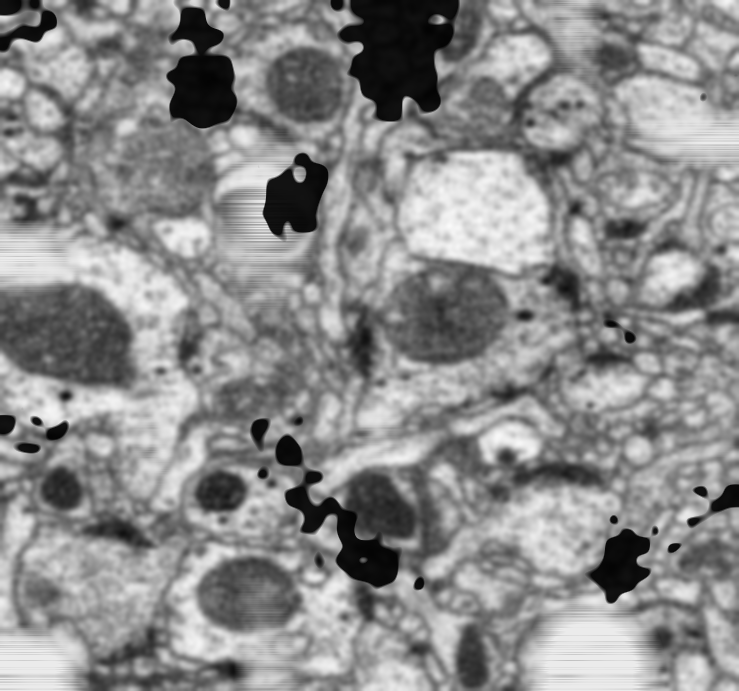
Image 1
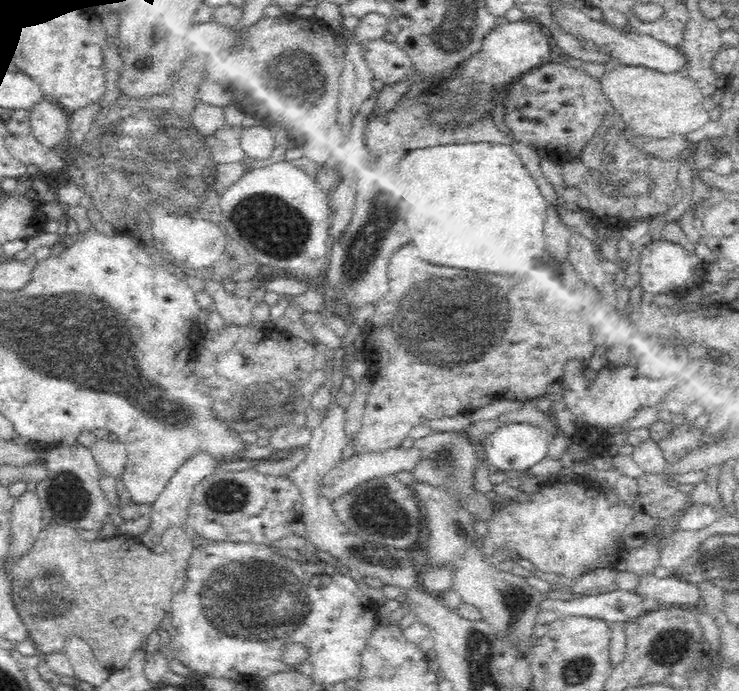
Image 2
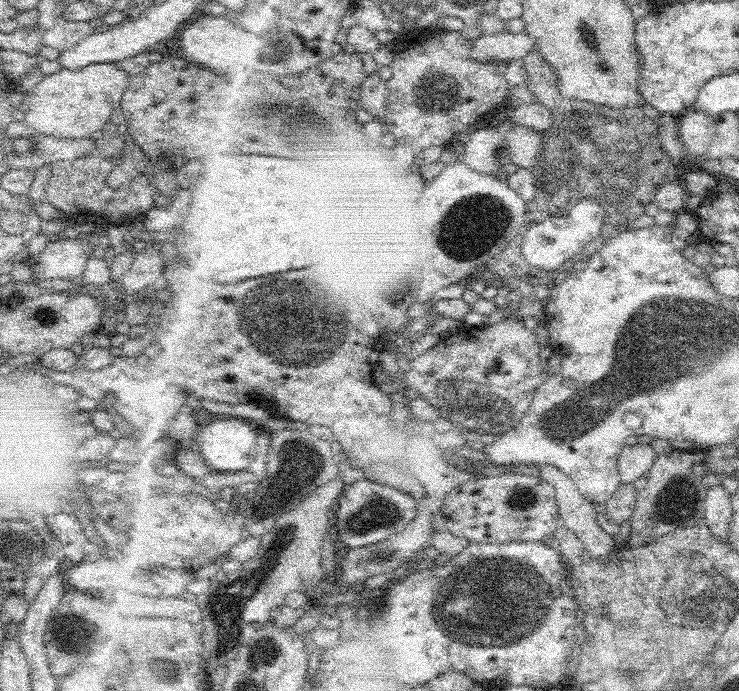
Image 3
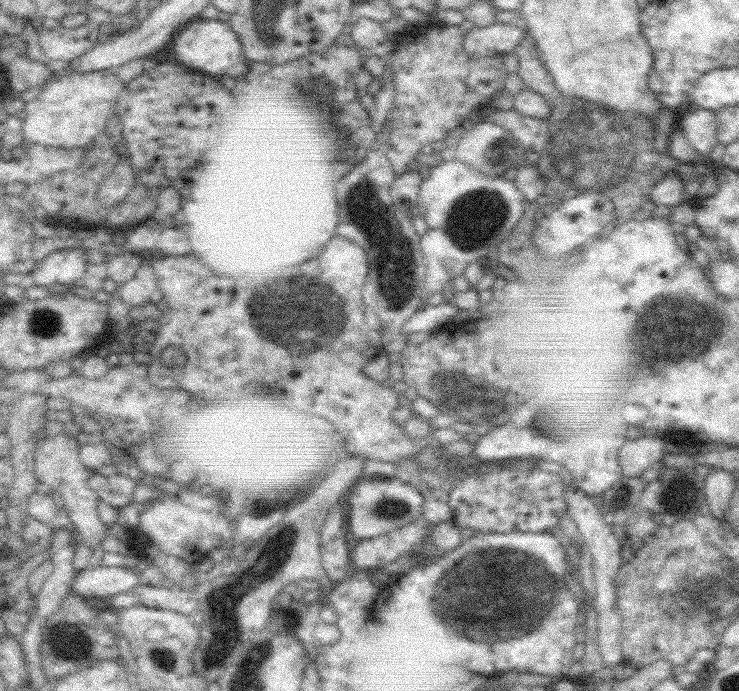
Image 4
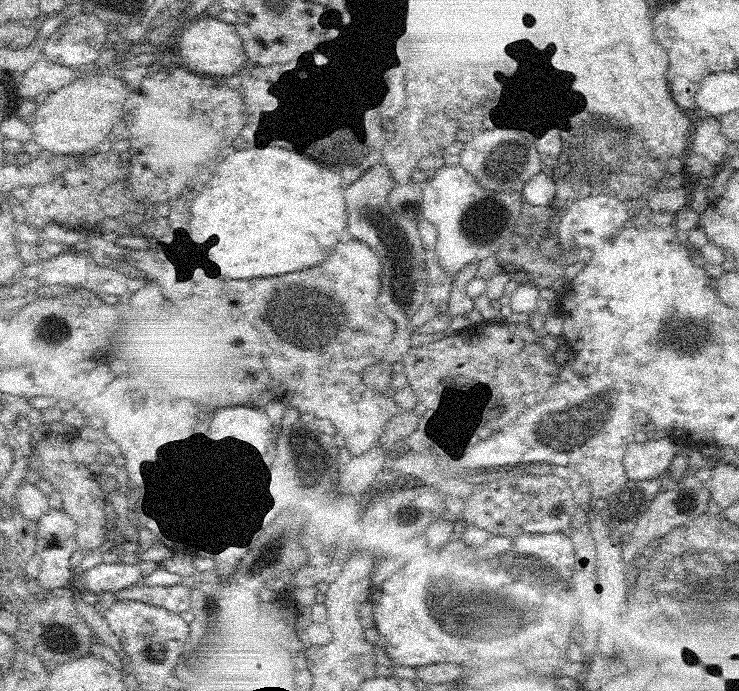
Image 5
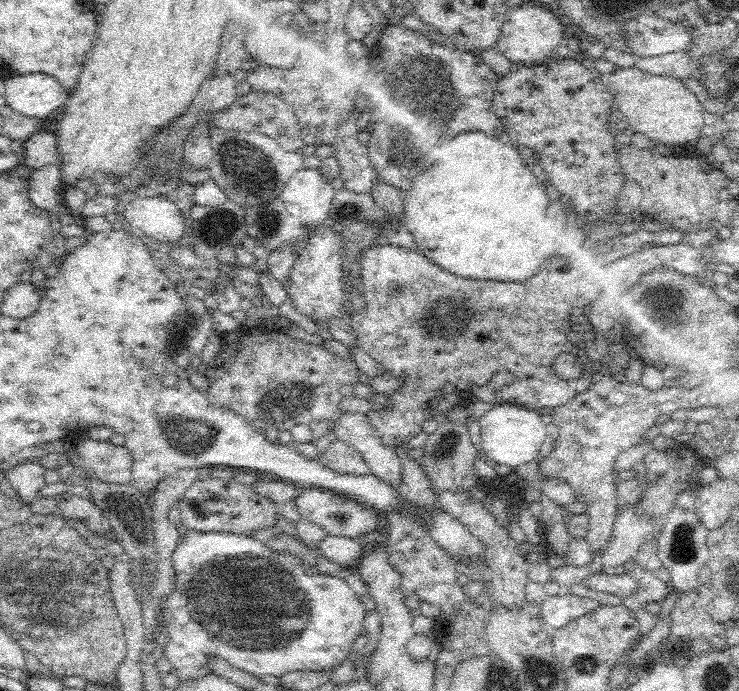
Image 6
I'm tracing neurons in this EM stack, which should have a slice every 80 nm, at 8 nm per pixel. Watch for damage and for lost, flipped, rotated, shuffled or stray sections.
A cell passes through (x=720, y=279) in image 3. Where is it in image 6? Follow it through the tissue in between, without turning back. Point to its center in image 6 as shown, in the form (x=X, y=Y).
(x=22, y=298)

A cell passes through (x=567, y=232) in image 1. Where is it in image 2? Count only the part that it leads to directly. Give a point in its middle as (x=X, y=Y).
(x=584, y=257)

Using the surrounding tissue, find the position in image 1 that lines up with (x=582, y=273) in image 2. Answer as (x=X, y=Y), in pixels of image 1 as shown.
(x=590, y=278)

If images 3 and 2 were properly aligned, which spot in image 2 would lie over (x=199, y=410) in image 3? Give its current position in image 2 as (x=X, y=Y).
(x=544, y=409)

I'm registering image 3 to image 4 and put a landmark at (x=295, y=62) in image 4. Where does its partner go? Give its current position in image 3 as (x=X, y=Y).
(x=293, y=69)

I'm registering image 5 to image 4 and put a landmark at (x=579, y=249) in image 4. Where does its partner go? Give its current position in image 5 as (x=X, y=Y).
(x=586, y=253)

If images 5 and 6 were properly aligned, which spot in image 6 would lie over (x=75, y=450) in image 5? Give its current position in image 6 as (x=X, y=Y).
(x=664, y=460)

